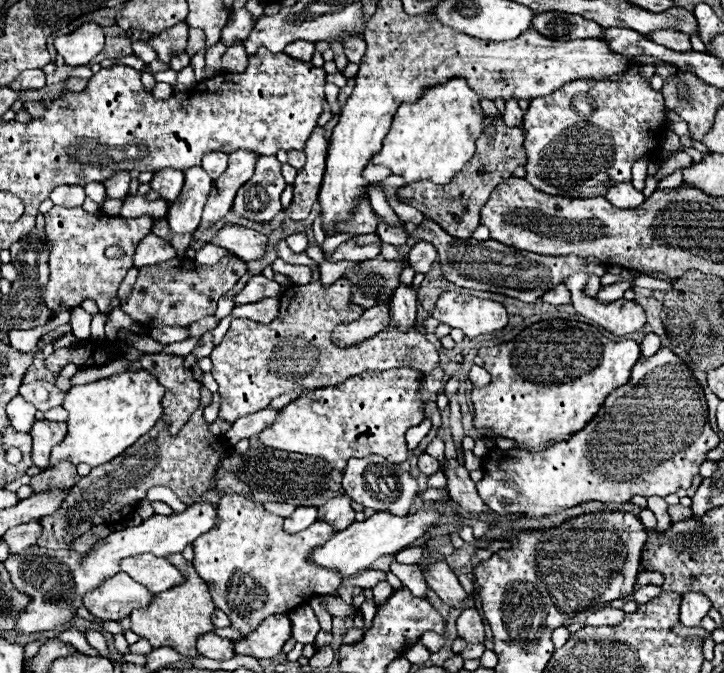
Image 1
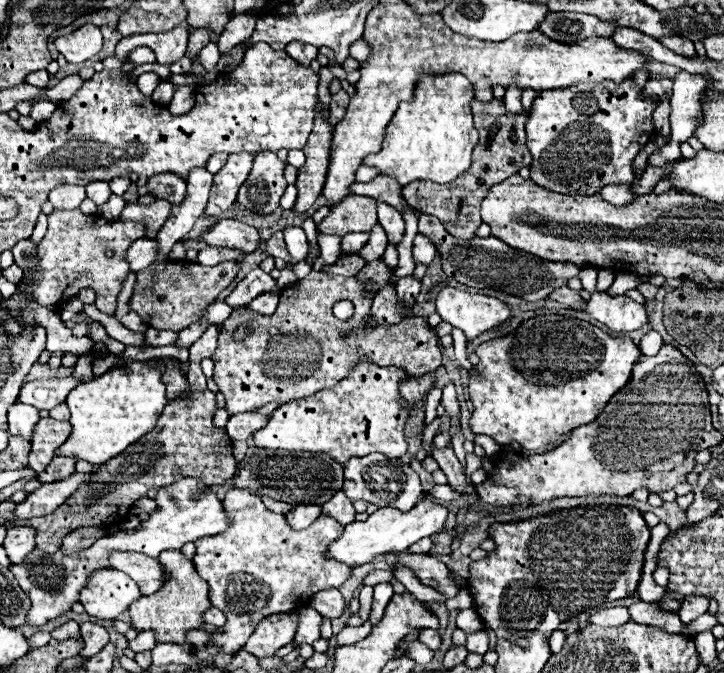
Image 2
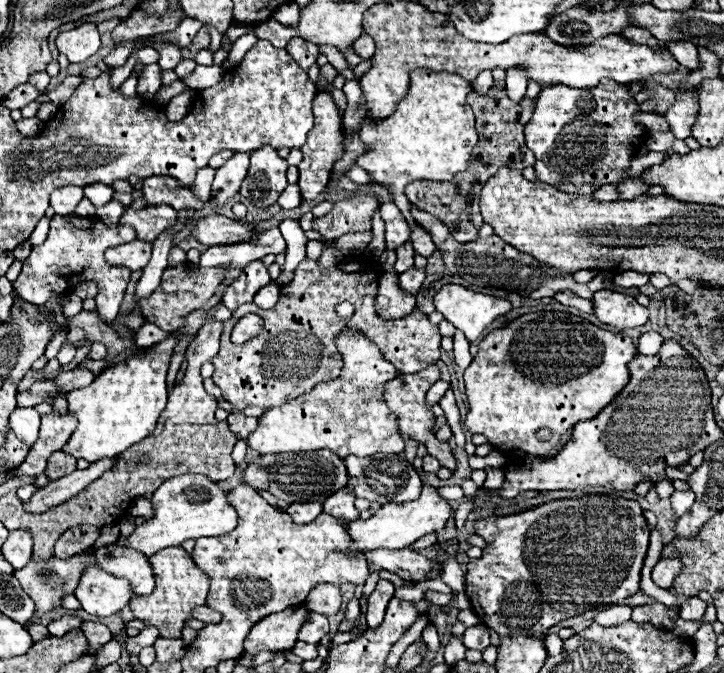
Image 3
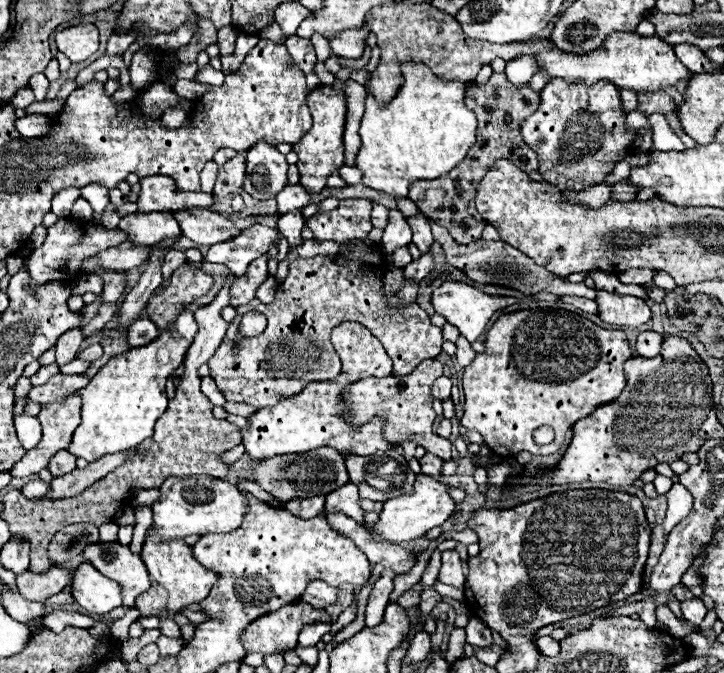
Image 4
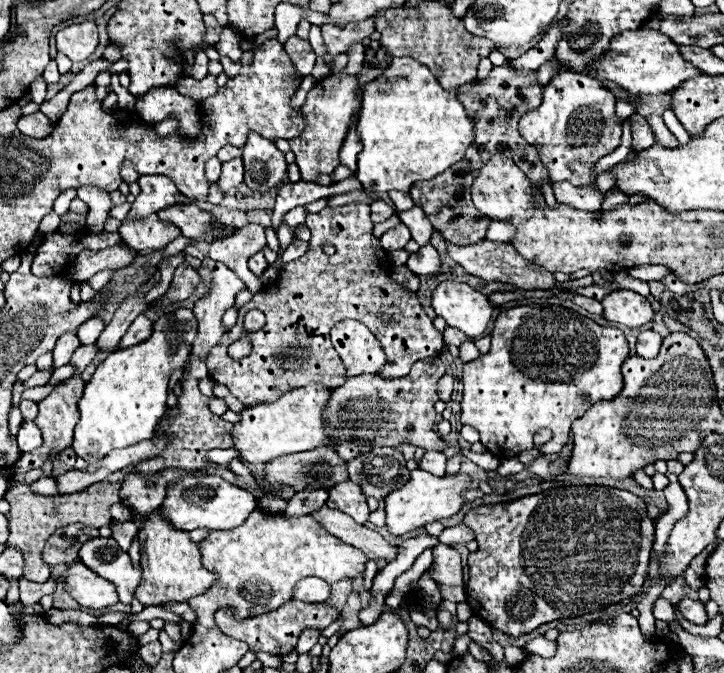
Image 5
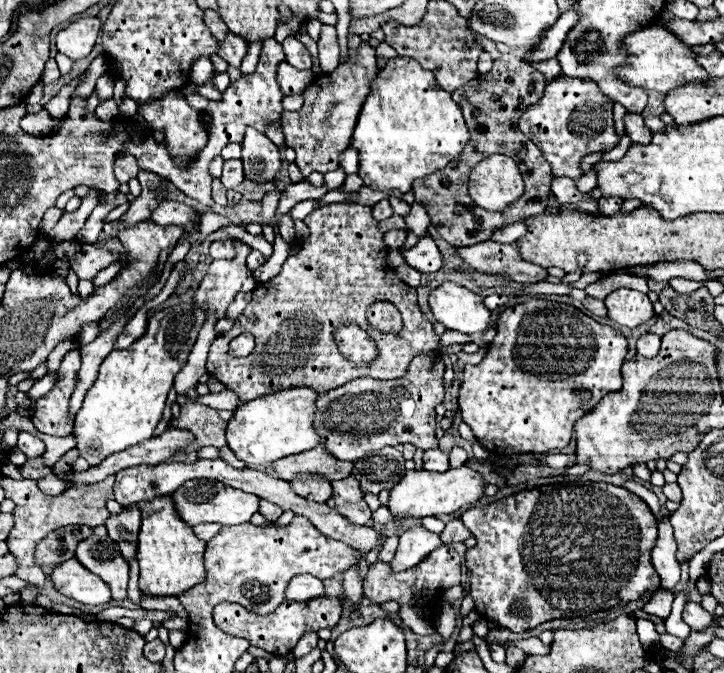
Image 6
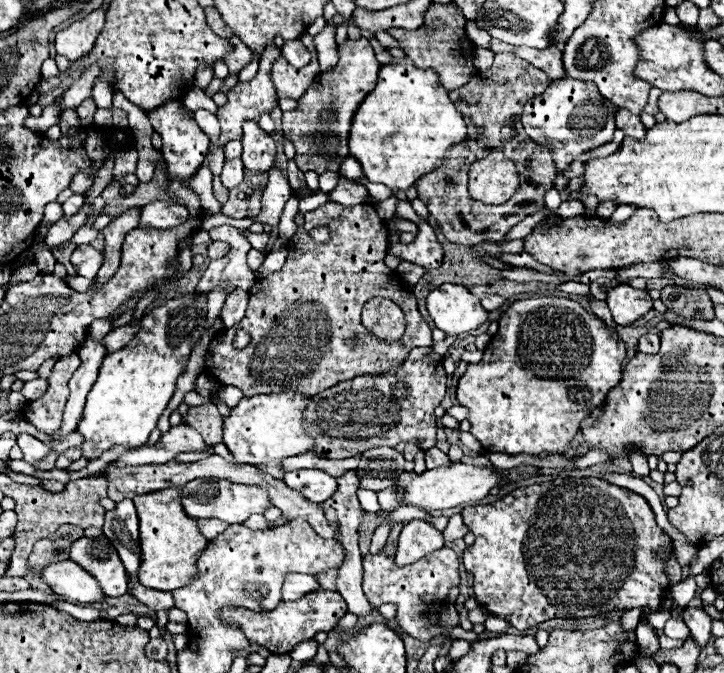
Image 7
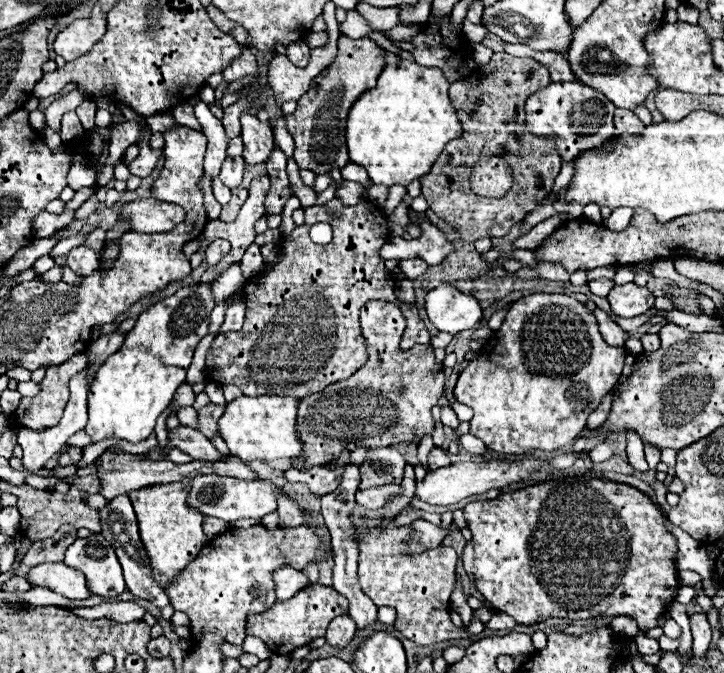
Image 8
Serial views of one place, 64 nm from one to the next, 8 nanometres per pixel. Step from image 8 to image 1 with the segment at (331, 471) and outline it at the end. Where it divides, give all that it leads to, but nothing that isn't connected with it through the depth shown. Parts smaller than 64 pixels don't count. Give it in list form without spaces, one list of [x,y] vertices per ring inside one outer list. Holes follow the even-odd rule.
[[[298,506],[292,516],[288,516],[284,520],[284,528],[294,534],[294,532],[300,532],[300,530],[306,530],[312,522],[316,522],[316,516],[318,516],[318,510],[314,506]]]

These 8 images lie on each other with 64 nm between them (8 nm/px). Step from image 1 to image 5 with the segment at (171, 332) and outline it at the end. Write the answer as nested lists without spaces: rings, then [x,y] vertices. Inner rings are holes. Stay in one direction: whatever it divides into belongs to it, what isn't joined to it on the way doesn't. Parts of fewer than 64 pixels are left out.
[[[142,312],[128,328],[128,332],[122,336],[120,340],[120,348],[128,348],[136,342],[142,342],[144,338],[148,338],[148,334],[152,332],[152,322],[146,318],[146,314]]]

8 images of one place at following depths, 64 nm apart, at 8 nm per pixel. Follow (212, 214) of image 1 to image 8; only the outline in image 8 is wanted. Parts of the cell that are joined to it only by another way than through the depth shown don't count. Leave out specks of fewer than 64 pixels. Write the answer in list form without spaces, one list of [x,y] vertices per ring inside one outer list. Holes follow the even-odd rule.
[[[226,158],[220,168],[220,180],[228,188],[238,188],[242,184],[242,172],[244,172],[244,158]]]

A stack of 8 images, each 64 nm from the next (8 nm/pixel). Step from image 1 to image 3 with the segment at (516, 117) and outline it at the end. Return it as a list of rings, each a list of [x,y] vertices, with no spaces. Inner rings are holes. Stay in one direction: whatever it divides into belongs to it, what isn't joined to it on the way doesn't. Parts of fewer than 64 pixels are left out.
[[[514,66],[506,70],[506,90],[514,102],[520,102],[520,98],[526,94],[526,84],[528,84],[528,76],[524,68]]]

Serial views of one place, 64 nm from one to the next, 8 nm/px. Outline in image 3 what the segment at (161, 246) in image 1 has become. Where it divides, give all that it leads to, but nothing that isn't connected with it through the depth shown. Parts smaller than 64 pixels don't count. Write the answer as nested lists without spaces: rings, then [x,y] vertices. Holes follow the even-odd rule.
[[[132,240],[128,244],[108,248],[105,252],[105,259],[108,264],[114,264],[114,266],[126,266],[130,270],[142,270],[148,264],[150,254],[152,254],[150,242]]]

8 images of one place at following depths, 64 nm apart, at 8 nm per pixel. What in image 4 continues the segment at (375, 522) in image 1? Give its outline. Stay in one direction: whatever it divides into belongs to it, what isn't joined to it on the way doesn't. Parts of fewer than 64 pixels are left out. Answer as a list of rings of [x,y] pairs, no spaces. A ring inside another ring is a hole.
[[[416,474],[412,494],[400,494],[396,498],[386,500],[384,508],[380,512],[380,522],[378,524],[362,524],[362,526],[366,526],[376,536],[376,540],[386,540],[392,544],[410,542],[410,540],[426,534],[430,528],[442,526],[444,520],[452,516],[452,512],[456,510],[456,502],[450,496],[450,488],[452,486],[438,482],[428,474]]]

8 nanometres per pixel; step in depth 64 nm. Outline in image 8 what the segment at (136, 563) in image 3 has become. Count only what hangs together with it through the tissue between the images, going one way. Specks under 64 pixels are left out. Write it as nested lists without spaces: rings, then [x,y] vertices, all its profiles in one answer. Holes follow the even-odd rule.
[[[100,534],[78,538],[72,546],[68,546],[64,564],[84,574],[88,590],[92,594],[118,596],[126,588],[122,566],[112,546]]]

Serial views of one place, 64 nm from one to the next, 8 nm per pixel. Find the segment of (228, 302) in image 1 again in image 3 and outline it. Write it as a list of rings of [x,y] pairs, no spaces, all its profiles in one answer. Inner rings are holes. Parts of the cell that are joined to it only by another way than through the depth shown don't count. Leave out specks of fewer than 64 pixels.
[[[223,304],[208,310],[194,310],[184,318],[182,328],[170,332],[166,340],[146,348],[142,354],[132,354],[130,358],[108,366],[94,378],[90,386],[72,390],[68,394],[68,404],[78,418],[78,428],[74,430],[72,438],[62,448],[62,452],[72,454],[74,458],[84,458],[88,462],[98,462],[100,458],[112,458],[122,454],[124,450],[152,434],[158,416],[166,408],[168,400],[166,372],[170,366],[170,358],[174,356],[174,348],[180,342],[180,336],[196,334],[200,330],[200,322],[206,320],[225,322],[231,315],[232,311]]]

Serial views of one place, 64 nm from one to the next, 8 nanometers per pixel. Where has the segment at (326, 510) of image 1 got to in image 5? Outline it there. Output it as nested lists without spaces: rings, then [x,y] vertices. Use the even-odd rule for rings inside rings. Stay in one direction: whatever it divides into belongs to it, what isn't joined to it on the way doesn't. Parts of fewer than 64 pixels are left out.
[[[346,480],[346,482],[332,486],[330,498],[328,498],[326,504],[328,504],[328,508],[340,510],[340,512],[352,516],[354,522],[358,522],[358,524],[368,522],[370,510],[368,510],[368,504],[366,504],[366,496],[362,494],[360,484],[352,482],[352,480]]]

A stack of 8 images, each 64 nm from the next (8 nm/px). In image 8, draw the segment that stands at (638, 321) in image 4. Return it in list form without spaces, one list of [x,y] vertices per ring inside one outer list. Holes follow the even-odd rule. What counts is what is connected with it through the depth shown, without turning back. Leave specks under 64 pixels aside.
[[[628,282],[622,286],[614,286],[608,294],[608,302],[614,314],[622,318],[634,318],[648,312],[654,306],[654,296],[646,286]]]

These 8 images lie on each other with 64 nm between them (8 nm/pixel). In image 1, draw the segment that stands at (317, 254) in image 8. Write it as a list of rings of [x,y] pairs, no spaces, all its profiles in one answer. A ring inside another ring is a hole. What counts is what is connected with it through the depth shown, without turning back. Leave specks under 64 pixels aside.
[[[360,198],[356,212],[350,216],[350,222],[338,222],[336,228],[340,232],[348,232],[350,236],[356,234],[372,234],[376,230],[376,216],[370,206],[368,198]],[[338,278],[330,286],[312,280],[304,286],[288,286],[280,296],[278,316],[268,324],[250,318],[234,318],[226,336],[210,356],[212,376],[218,382],[218,394],[222,396],[220,418],[234,422],[244,414],[264,410],[272,398],[278,398],[284,392],[294,390],[298,394],[308,394],[318,388],[340,384],[364,370],[408,366],[422,374],[430,374],[438,368],[440,352],[432,342],[428,342],[418,326],[410,326],[406,332],[390,326],[360,344],[346,348],[332,344],[334,328],[358,320],[364,312],[362,306],[350,304],[350,298],[352,282],[348,278]]]

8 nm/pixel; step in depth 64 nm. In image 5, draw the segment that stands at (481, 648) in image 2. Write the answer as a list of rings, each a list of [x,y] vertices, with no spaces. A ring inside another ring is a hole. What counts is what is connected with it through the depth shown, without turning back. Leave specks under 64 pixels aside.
[[[472,616],[468,620],[468,634],[470,634],[470,638],[476,644],[482,644],[484,648],[488,648],[488,646],[494,644],[494,640],[492,640],[492,628],[484,620],[480,620],[478,616]]]

